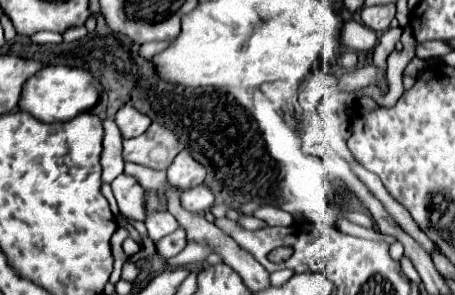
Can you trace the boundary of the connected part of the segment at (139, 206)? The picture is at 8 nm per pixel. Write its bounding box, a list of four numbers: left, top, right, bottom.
[112,174,144,220]

